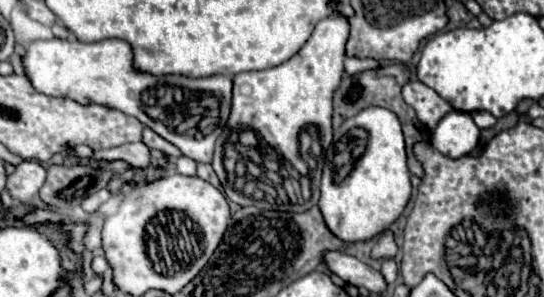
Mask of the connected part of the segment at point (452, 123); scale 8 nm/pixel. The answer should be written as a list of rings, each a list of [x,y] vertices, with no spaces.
[[[449,111],[431,133],[433,147],[445,157],[459,159],[469,155],[479,143],[479,127],[471,115],[461,111]]]

